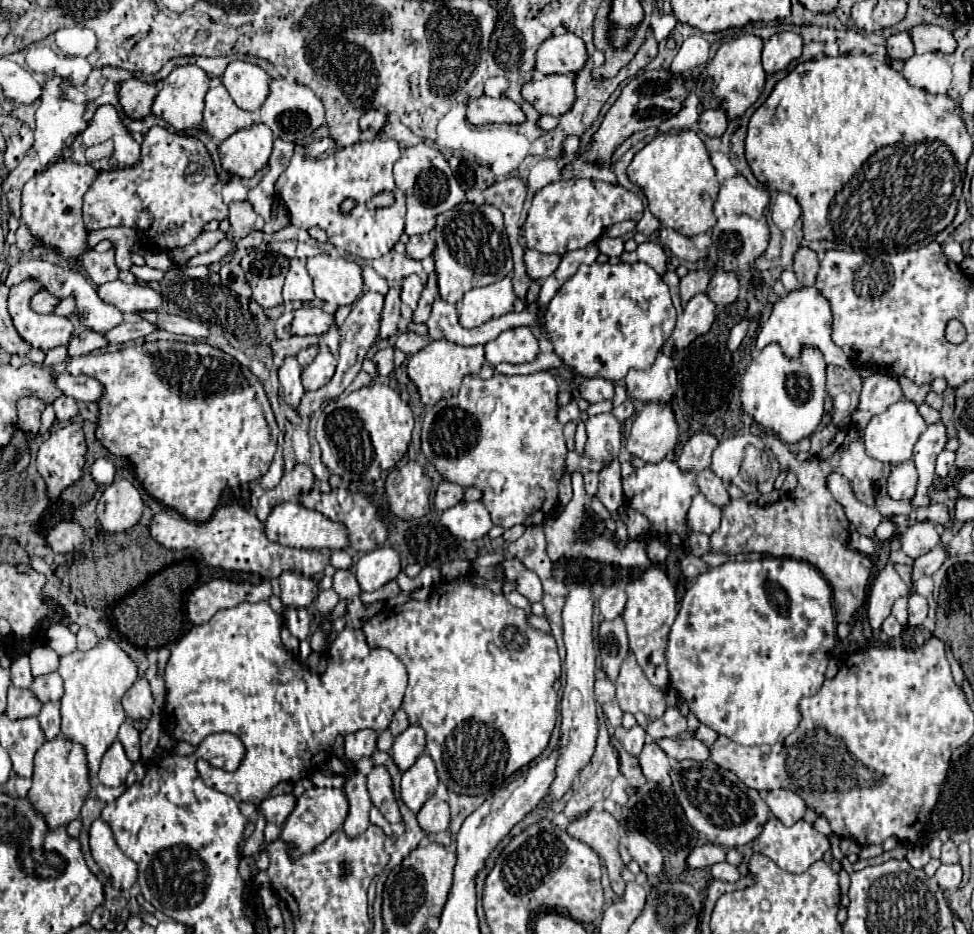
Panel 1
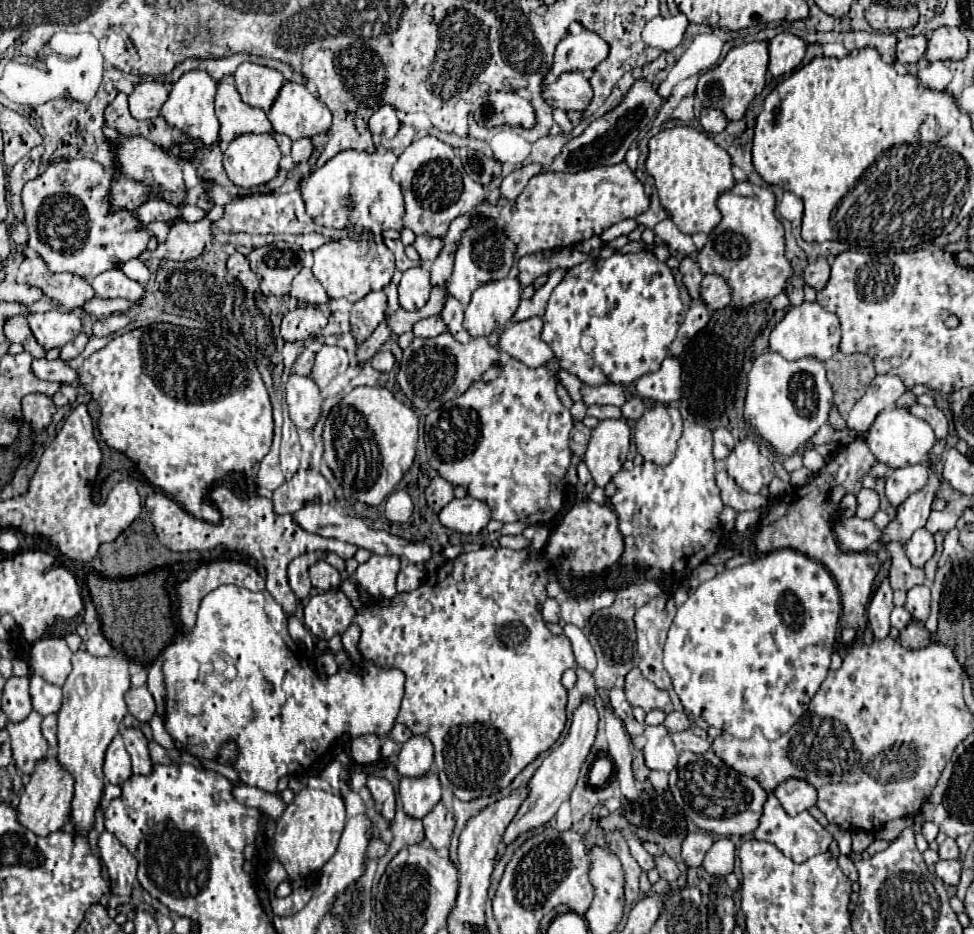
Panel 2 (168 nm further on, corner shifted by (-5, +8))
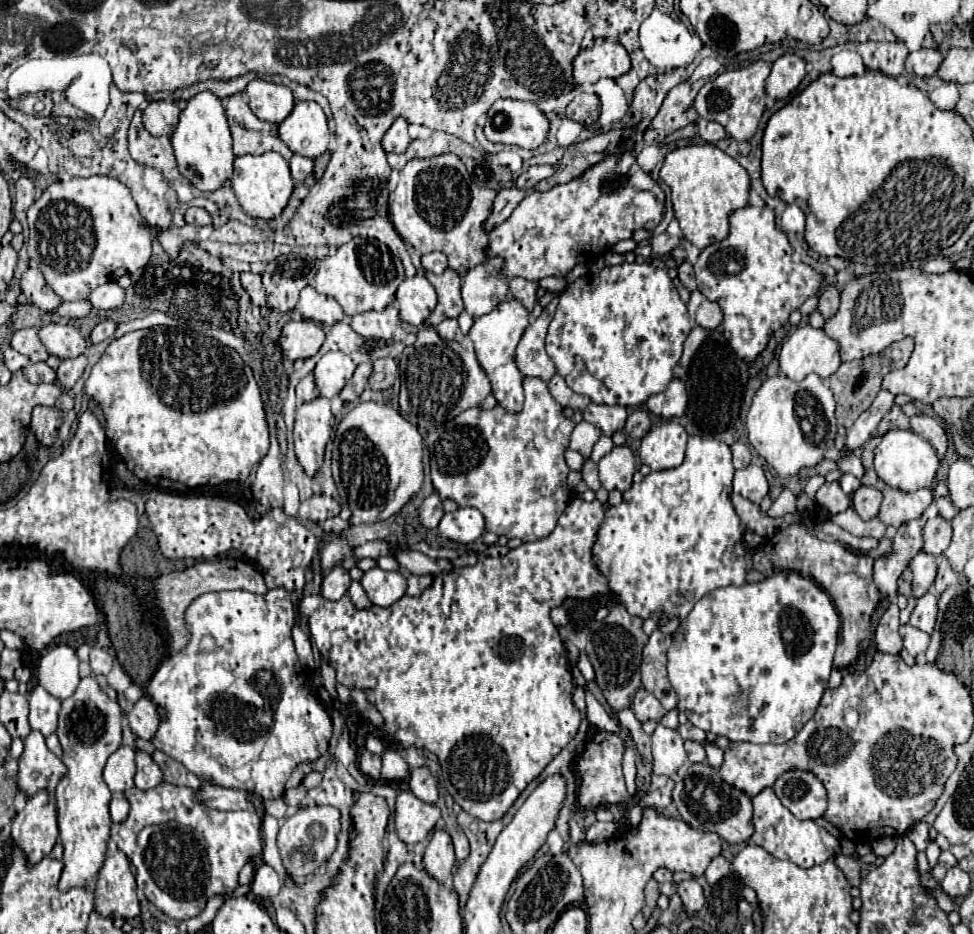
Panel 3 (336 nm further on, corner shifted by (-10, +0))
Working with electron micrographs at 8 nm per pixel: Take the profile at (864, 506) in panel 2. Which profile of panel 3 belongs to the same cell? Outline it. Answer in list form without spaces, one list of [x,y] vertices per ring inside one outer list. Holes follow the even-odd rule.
[[[859,487],[855,493],[853,493],[853,505],[855,505],[855,511],[861,519],[873,519],[877,517],[879,513],[879,507],[881,507],[881,499],[883,499],[883,493],[873,489],[873,487]]]

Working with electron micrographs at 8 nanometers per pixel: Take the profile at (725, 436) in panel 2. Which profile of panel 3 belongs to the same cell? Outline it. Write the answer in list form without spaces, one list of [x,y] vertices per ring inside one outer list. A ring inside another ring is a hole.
[[[739,441],[731,445],[731,453],[733,453],[733,467],[735,467],[735,469],[743,469],[743,467],[747,467],[747,465],[751,463],[751,459],[753,459],[749,445],[739,443]]]

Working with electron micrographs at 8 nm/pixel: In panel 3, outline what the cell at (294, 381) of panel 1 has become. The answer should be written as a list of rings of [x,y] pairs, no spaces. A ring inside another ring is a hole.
[[[319,395],[295,411],[295,453],[307,475],[315,475],[323,463],[323,451],[331,435],[331,403]]]

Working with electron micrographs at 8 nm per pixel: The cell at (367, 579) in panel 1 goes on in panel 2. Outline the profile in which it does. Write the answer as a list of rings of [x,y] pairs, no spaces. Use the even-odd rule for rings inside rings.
[[[372,555],[366,563],[358,565],[356,581],[376,599],[392,599],[396,591],[396,575],[400,571],[400,559],[392,555]]]

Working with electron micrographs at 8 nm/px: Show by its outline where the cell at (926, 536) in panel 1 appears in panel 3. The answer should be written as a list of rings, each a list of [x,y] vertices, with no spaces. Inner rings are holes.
[[[919,551],[911,561],[911,571],[913,571],[913,595],[921,597],[927,593],[929,585],[937,575],[937,557]]]

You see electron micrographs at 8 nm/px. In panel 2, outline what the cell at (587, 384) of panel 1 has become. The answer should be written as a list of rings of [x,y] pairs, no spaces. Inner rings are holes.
[[[604,383],[600,387],[588,387],[582,385],[580,389],[582,393],[582,401],[590,407],[590,405],[616,405],[622,407],[626,397],[624,397],[624,389],[616,383]]]

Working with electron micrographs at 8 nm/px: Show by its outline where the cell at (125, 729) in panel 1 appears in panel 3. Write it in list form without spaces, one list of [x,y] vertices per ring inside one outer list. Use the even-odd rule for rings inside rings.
[[[135,749],[135,761],[137,761],[137,775],[135,775],[135,787],[137,789],[151,789],[157,787],[163,781],[163,773],[159,765],[153,761],[153,757],[141,749]]]

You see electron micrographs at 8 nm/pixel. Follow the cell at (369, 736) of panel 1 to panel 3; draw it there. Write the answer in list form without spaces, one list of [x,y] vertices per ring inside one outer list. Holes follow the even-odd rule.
[[[363,751],[361,757],[359,757],[359,769],[363,775],[371,777],[371,779],[379,779],[379,773],[381,773],[381,757],[379,755],[373,755],[371,751]]]

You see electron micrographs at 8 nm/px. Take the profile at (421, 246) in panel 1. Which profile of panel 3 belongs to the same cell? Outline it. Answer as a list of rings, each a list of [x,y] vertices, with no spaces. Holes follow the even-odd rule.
[[[431,251],[423,255],[421,263],[427,271],[433,271],[433,273],[443,273],[447,269],[447,257],[441,251]]]

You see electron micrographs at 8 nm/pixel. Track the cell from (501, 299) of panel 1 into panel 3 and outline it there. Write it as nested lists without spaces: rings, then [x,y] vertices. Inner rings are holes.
[[[509,297],[503,303],[499,303],[491,313],[477,317],[469,331],[469,339],[475,345],[479,365],[487,371],[491,379],[493,395],[507,411],[521,411],[523,407],[523,387],[521,387],[523,377],[515,365],[515,347],[527,325],[529,325],[529,311],[523,307],[523,303],[519,303],[519,299]]]

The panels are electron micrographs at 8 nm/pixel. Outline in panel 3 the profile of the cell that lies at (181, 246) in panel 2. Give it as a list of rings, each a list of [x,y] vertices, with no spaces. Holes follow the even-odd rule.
[[[185,225],[185,227],[181,227],[181,229],[171,227],[171,229],[167,229],[167,231],[155,231],[155,229],[153,229],[151,233],[159,239],[161,247],[165,249],[165,253],[167,253],[169,257],[175,257],[175,255],[179,255],[179,251],[183,251],[185,243],[195,243],[195,237],[197,237],[197,233],[199,233],[199,227]]]

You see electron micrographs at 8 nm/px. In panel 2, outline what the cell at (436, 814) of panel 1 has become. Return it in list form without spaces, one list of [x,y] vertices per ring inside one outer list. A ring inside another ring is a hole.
[[[440,801],[422,821],[424,821],[426,841],[436,851],[448,849],[450,839],[452,839],[452,831],[454,831],[454,815],[444,807],[444,803]]]

